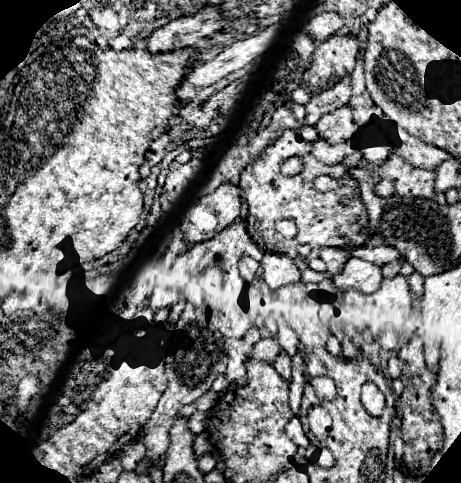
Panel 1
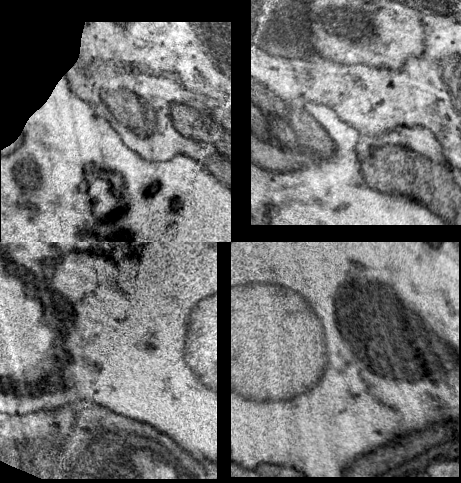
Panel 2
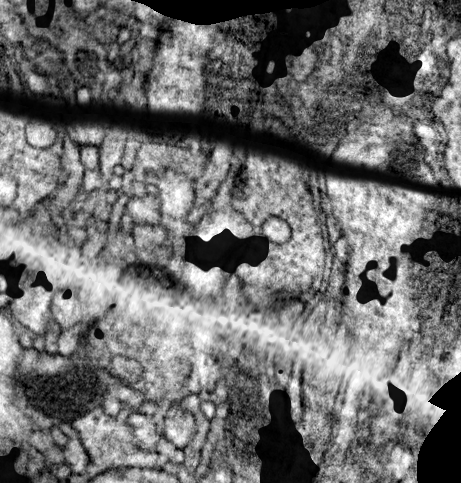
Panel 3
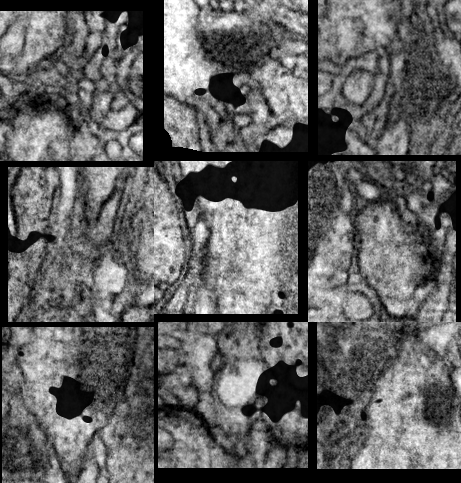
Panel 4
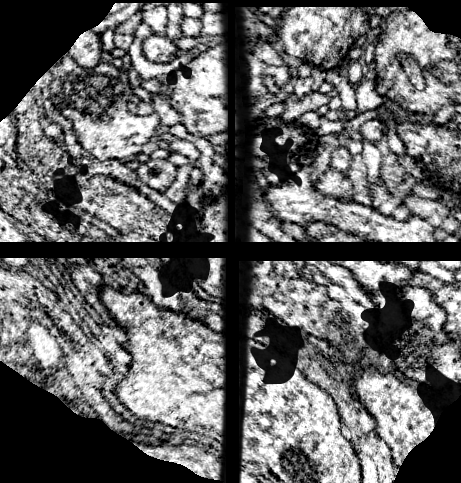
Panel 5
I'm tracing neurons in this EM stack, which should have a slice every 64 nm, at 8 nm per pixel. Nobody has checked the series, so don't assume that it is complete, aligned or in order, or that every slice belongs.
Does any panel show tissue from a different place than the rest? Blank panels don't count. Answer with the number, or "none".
2

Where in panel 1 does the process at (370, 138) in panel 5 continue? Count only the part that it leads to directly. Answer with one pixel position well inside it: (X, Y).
(282, 367)

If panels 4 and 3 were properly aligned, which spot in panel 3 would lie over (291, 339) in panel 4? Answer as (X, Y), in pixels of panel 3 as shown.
(270, 191)

